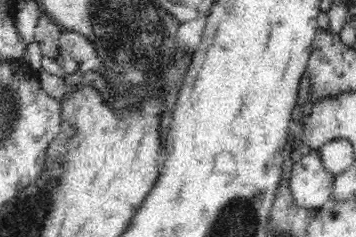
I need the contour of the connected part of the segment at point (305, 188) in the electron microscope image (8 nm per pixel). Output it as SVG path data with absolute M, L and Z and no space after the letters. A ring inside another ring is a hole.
M311 150L292 164L290 190L296 206L320 210L334 193L334 176L323 168L317 151Z

